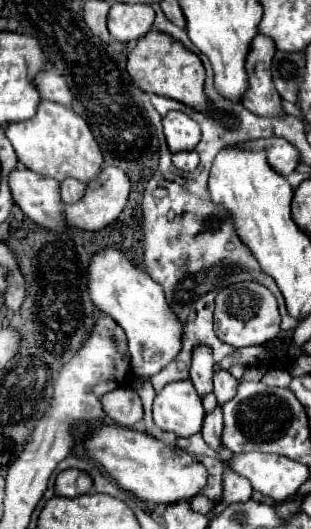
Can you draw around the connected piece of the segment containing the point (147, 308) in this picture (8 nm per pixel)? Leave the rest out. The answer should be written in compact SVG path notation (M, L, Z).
M104 247L90 259L86 277L92 303L100 309L100 313L110 315L124 329L132 369L140 377L152 377L176 359L182 347L182 323L168 307L162 287L152 281L146 271L128 261L122 251Z

